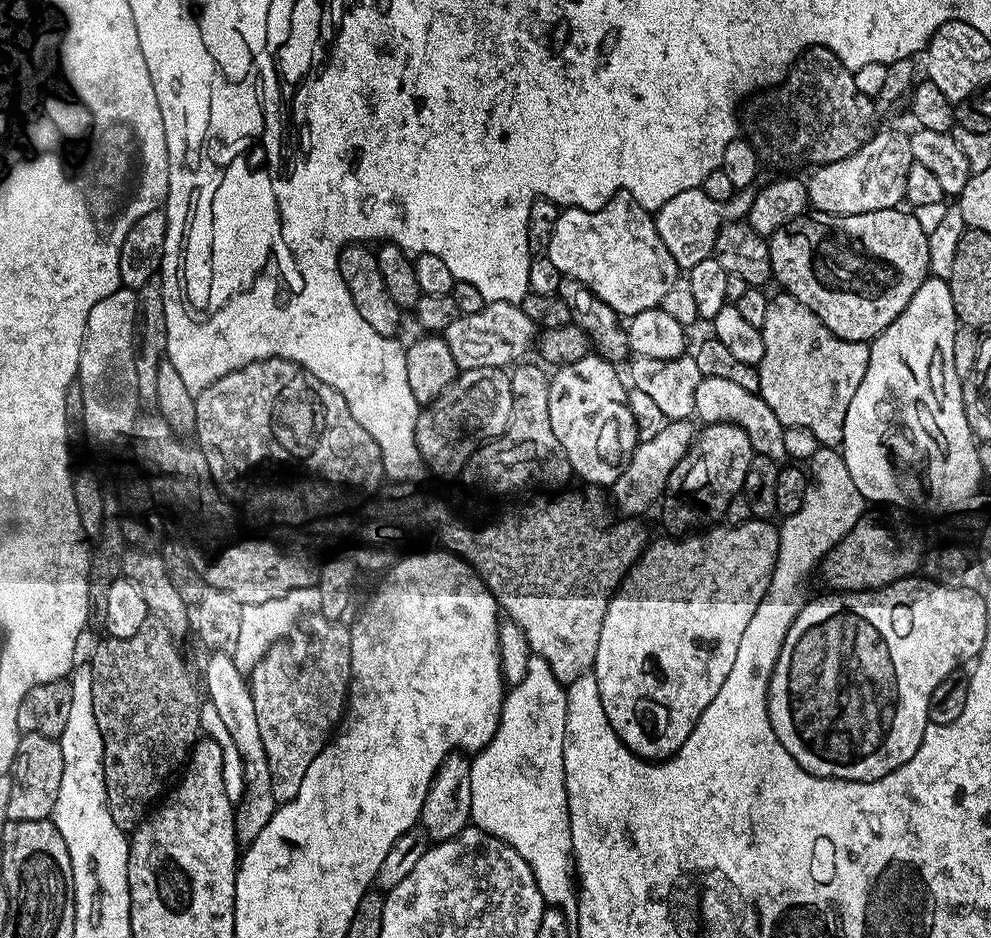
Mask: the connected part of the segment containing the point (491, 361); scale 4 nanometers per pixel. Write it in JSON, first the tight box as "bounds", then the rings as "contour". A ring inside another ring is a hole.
{"bounds":[442,302,538,370],"contour":[[[510,302],[485,303],[478,314],[461,314],[442,333],[446,346],[450,348],[450,354],[454,354],[454,362],[457,369],[474,370],[475,368],[503,368],[515,365],[523,361],[532,348],[534,337],[538,329],[535,324],[526,318],[518,304]]]}

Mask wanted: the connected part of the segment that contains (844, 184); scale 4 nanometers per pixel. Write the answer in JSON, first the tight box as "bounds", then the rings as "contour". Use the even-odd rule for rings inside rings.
{"bounds":[807,132,914,216],"contour":[[[878,132],[869,135],[868,141],[854,154],[838,162],[819,165],[813,171],[816,173],[807,177],[808,202],[817,213],[849,216],[886,210],[905,203],[906,178],[914,163],[910,139],[900,132]]]}

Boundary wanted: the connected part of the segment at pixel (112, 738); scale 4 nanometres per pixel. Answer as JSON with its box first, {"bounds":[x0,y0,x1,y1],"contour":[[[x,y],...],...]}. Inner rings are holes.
{"bounds":[90,614,202,834],"contour":[[[150,614],[146,622],[142,622],[138,634],[130,638],[108,636],[92,652],[90,667],[94,722],[98,722],[98,734],[102,734],[106,806],[110,810],[110,818],[114,818],[114,826],[118,826],[125,834],[135,832],[149,809],[161,799],[165,791],[164,783],[168,779],[171,781],[181,771],[192,745],[201,735],[202,700],[196,697],[198,684],[192,681],[192,672],[176,644],[179,644],[177,637],[172,635],[164,619]]]}

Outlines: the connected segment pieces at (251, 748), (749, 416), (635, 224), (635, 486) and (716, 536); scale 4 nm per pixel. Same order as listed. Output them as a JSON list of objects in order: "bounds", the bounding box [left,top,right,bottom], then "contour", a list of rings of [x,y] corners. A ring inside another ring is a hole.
[{"bounds":[202,652,278,846],"contour":[[[214,652],[207,658],[209,660],[204,664],[204,684],[202,680],[203,691],[204,688],[208,691],[207,703],[218,710],[230,738],[234,738],[234,746],[238,746],[244,767],[244,798],[236,808],[236,839],[241,845],[247,846],[254,838],[258,838],[266,822],[270,822],[276,813],[278,805],[270,790],[270,770],[262,746],[262,734],[258,734],[258,718],[254,715],[254,702],[245,673],[238,670],[229,653]]]},{"bounds":[694,376,785,462],"contour":[[[706,376],[698,382],[698,390],[694,390],[694,416],[697,421],[700,419],[701,425],[736,424],[746,432],[746,438],[750,440],[755,455],[777,462],[785,459],[782,446],[784,434],[774,410],[770,410],[770,406],[766,406],[764,399],[757,393],[742,390],[742,386],[729,382],[726,378]]]},{"bounds":[546,194,678,318],"contour":[[[627,194],[613,196],[611,200],[606,202],[606,206],[602,206],[593,212],[587,212],[581,208],[564,208],[558,218],[558,226],[554,226],[554,234],[550,238],[546,254],[550,258],[550,262],[554,262],[554,266],[558,266],[561,274],[570,279],[577,279],[580,283],[584,283],[593,295],[601,299],[606,305],[612,307],[620,318],[631,318],[637,316],[642,310],[661,307],[666,298],[666,294],[670,291],[670,286],[674,286],[674,282],[678,279],[678,269],[674,258],[670,254],[670,250],[666,250],[666,242],[662,242],[662,238],[658,238],[658,230],[656,229],[653,213],[649,209],[643,208],[638,202],[634,202],[634,198]]]},{"bounds":[610,420,694,518],"contour":[[[669,420],[661,423],[656,431],[647,438],[641,439],[632,449],[632,455],[620,469],[620,477],[610,485],[610,492],[616,499],[616,504],[621,508],[623,515],[628,518],[636,518],[644,512],[652,503],[659,501],[664,494],[664,487],[678,462],[690,450],[694,439],[693,421]]]},{"bounds":[596,522,780,762],"contour":[[[749,522],[747,524],[733,524],[731,526],[716,526],[711,531],[704,530],[699,534],[688,534],[683,538],[664,538],[657,544],[649,543],[641,552],[639,560],[629,570],[619,588],[612,593],[612,600],[608,603],[606,618],[602,618],[602,634],[598,634],[598,654],[596,655],[596,681],[598,682],[598,694],[602,698],[602,710],[610,722],[610,726],[620,736],[629,750],[643,760],[659,762],[678,751],[690,738],[698,718],[714,702],[714,694],[722,690],[722,682],[726,682],[726,674],[734,666],[734,658],[738,655],[738,646],[742,642],[742,634],[746,630],[746,622],[754,618],[754,610],[762,602],[766,590],[772,581],[774,566],[778,562],[778,542],[780,541],[780,529],[775,523]]]}]

